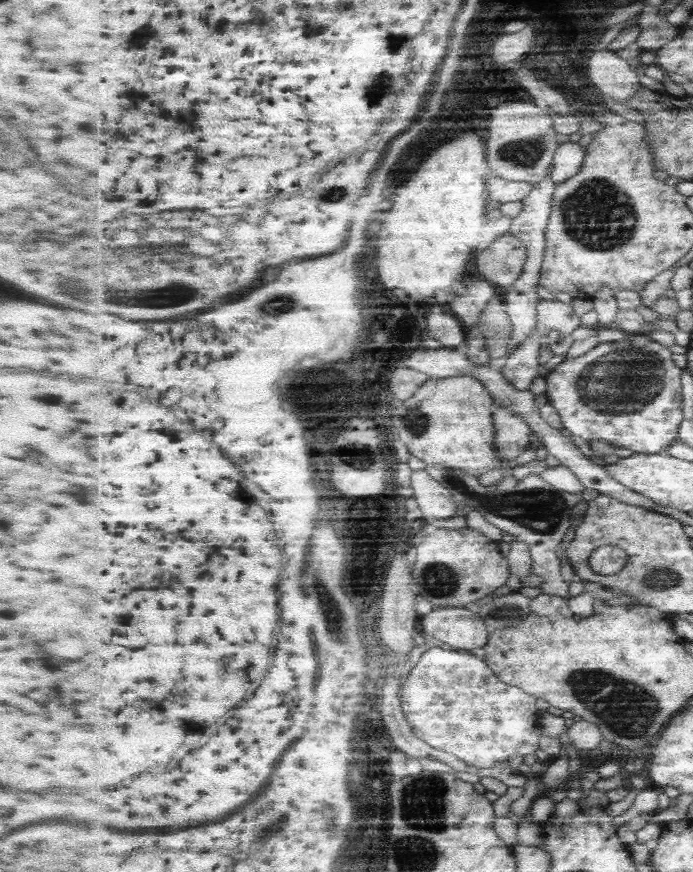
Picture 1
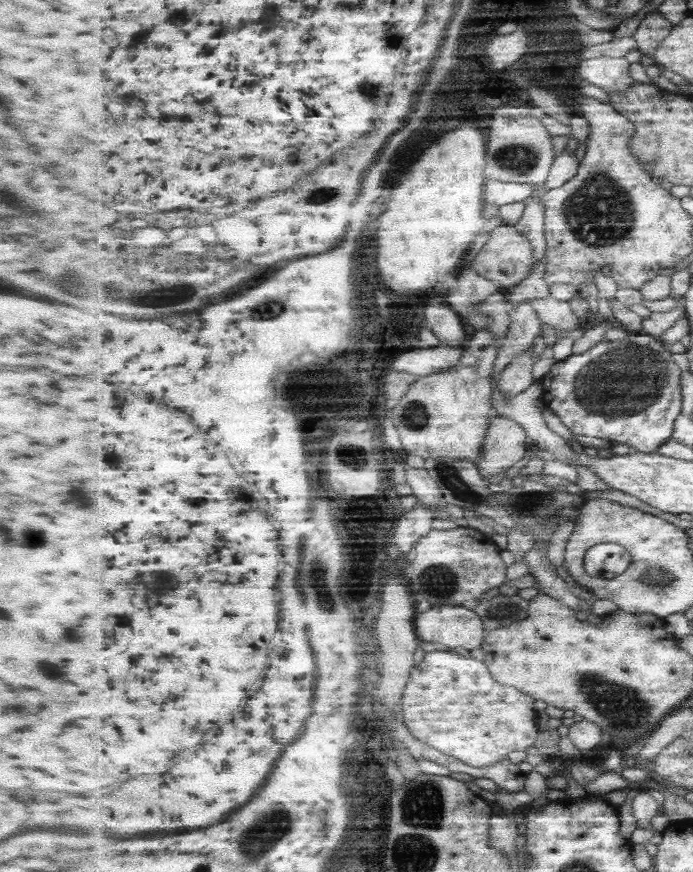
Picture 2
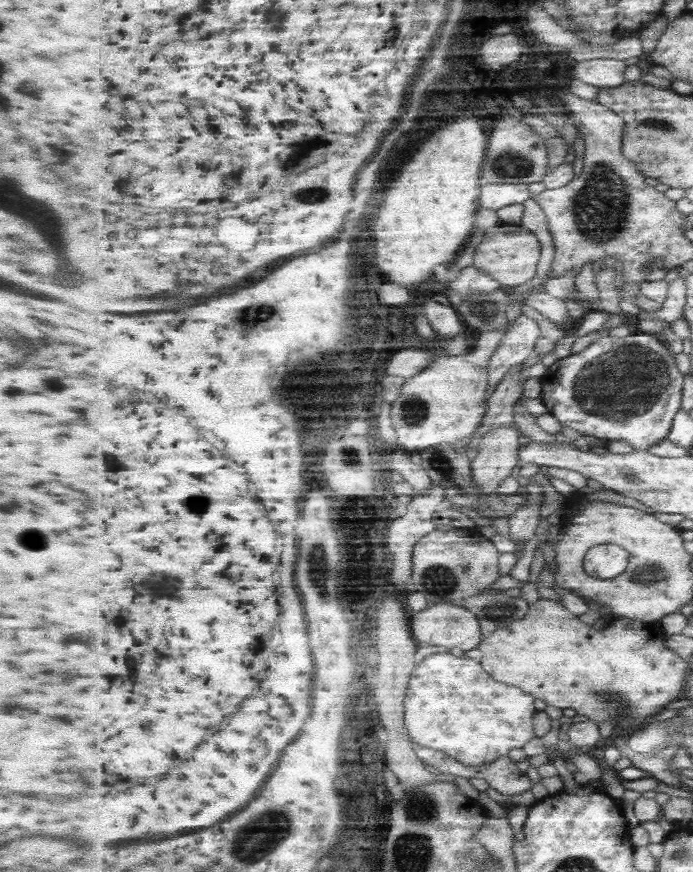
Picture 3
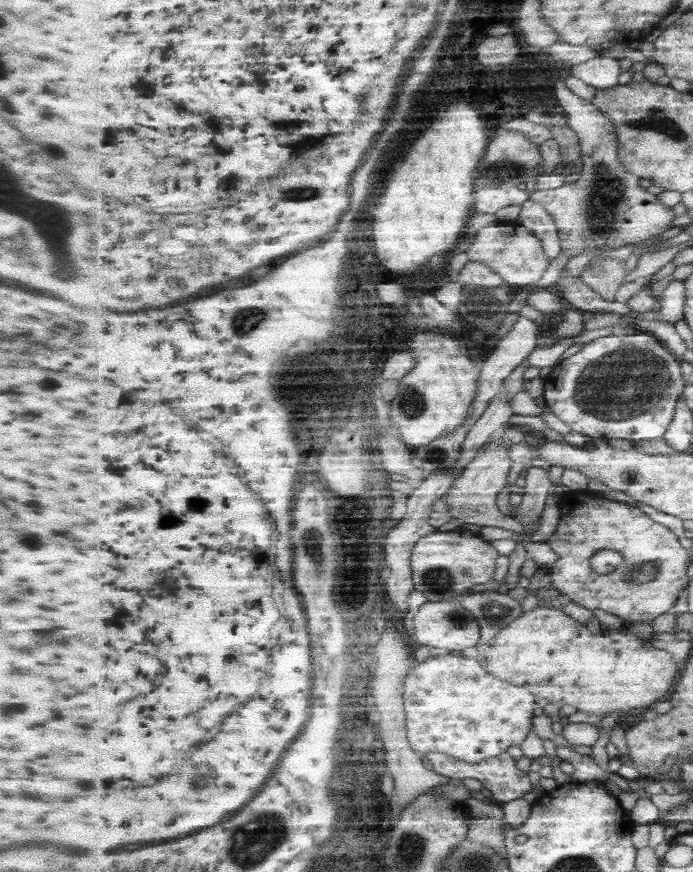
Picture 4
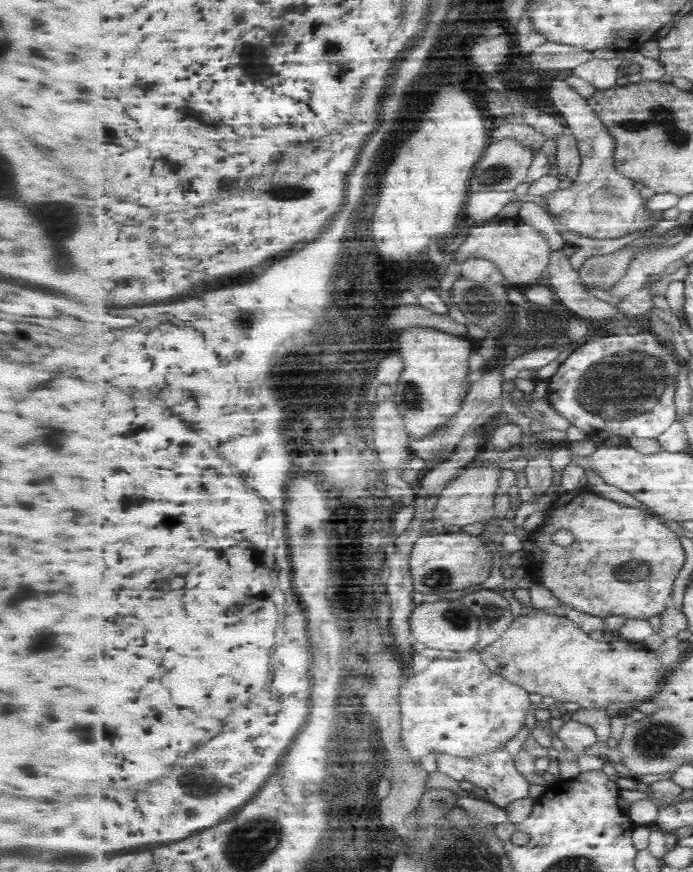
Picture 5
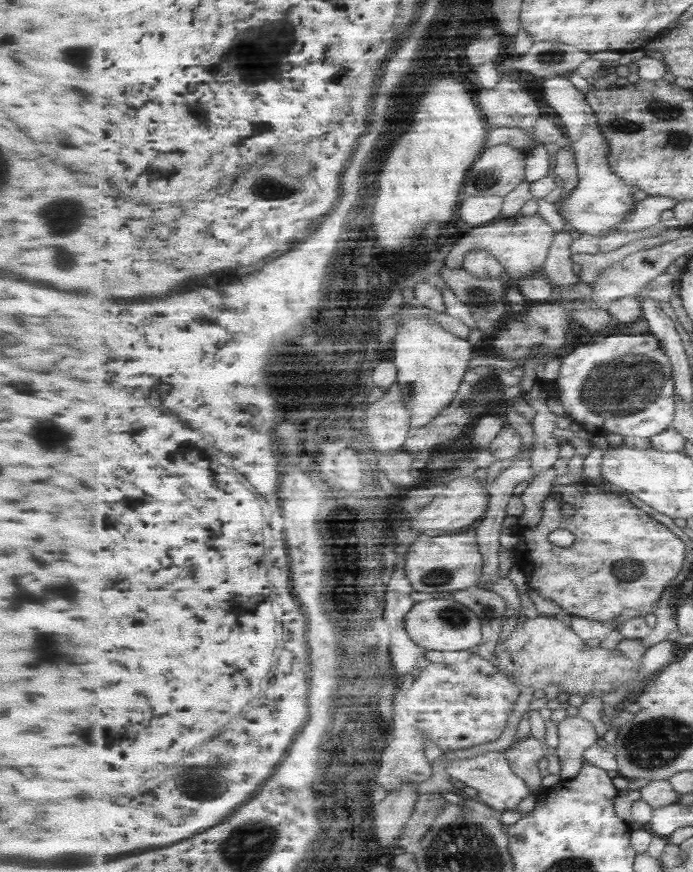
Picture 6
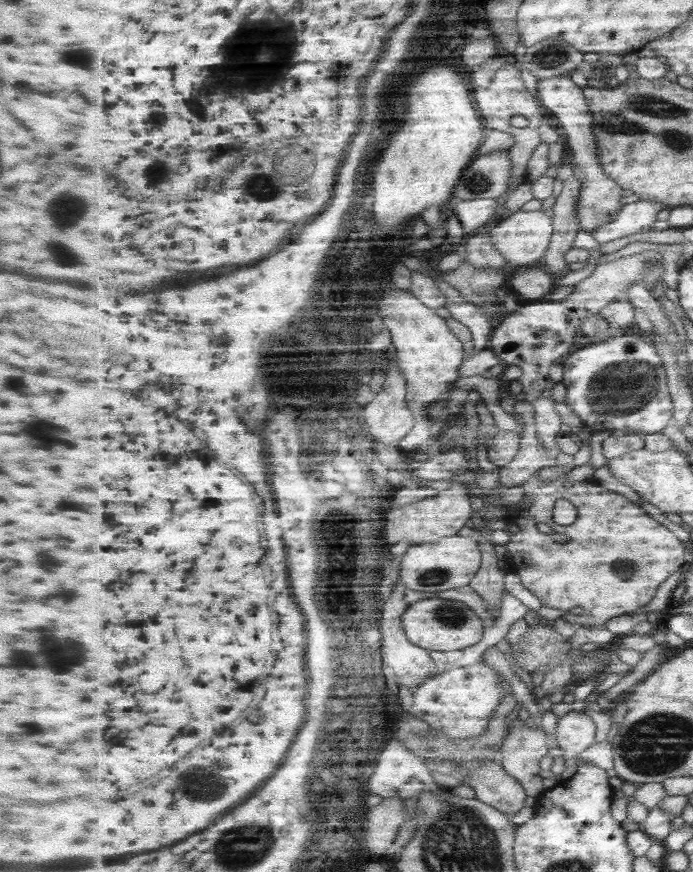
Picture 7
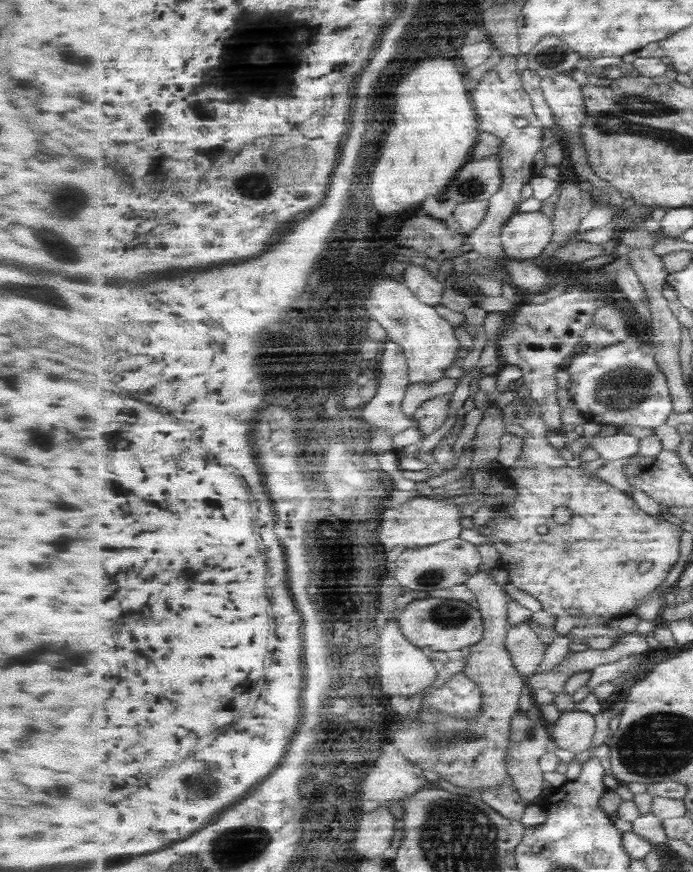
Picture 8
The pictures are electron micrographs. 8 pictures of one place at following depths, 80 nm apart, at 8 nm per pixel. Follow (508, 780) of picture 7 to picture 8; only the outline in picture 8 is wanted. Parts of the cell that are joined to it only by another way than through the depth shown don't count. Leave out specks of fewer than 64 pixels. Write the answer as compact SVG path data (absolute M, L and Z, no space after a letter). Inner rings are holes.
M511 781L498 787L482 790L479 798L505 818L518 821L521 820L528 805L516 788L513 788Z

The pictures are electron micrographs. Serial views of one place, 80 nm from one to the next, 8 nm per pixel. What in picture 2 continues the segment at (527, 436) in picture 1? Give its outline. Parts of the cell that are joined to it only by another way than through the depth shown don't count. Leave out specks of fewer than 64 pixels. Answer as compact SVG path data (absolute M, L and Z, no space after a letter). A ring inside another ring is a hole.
M492 416L490 430L488 430L486 442L482 448L482 458L480 458L480 462L477 462L477 466L482 472L481 476L487 479L494 476L504 476L505 471L511 468L515 462L525 458L528 443L527 431L521 425L513 422L510 418Z

